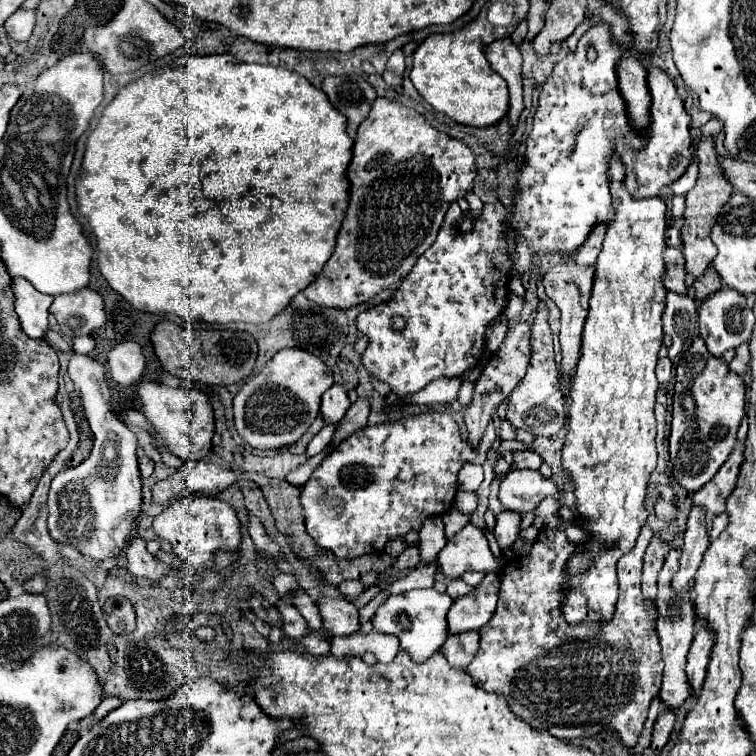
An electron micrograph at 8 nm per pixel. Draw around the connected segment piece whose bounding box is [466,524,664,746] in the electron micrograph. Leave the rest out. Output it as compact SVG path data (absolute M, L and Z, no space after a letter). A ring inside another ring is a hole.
M646 524L638 536L638 542L636 546L632 548L630 554L622 556L617 564L617 577L619 582L619 597L616 602L616 612L614 612L614 620L606 622L606 624L598 624L598 622L580 622L580 624L566 624L562 620L562 614L560 614L560 600L562 600L562 586L566 584L566 576L564 576L564 564L566 560L576 552L576 546L570 544L566 540L566 534L564 530L542 530L534 542L534 546L530 548L530 552L526 556L518 556L514 560L510 560L506 566L504 566L504 574L500 578L500 594L498 594L498 606L496 606L496 612L494 616L490 618L488 624L484 624L480 628L480 648L478 648L478 654L474 656L472 664L466 668L466 672L472 676L474 684L478 684L482 690L486 692L494 692L494 694L500 694L506 698L510 710L522 718L524 722L528 722L534 730L548 730L552 736L556 738L562 738L562 740L572 740L572 738L588 738L588 736L594 736L602 730L614 730L620 738L622 738L622 744L624 746L634 746L642 728L644 728L644 722L646 722L646 714L648 714L648 706L650 706L650 700L660 692L660 676L662 676L662 658L660 658L660 644L658 644L658 636L656 636L656 630L654 630L654 624L656 624L656 608L654 608L654 602L648 602L642 598L642 592L640 592L640 580L642 580L642 558L644 558L644 552L650 544L650 538L652 538L652 530L650 526Z

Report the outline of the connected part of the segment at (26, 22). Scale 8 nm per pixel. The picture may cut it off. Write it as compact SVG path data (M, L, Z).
M16 10L6 22L6 34L16 42L26 42L34 28L34 10Z

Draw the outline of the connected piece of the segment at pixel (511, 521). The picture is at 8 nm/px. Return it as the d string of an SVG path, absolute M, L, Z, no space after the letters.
M504 510L496 516L494 536L502 550L509 548L520 532L520 514Z

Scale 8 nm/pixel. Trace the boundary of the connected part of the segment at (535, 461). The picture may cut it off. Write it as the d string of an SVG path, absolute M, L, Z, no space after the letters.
M520 450L520 452L512 452L512 460L514 460L514 468L530 468L530 470L538 470L542 464L542 458L532 452L532 450Z

